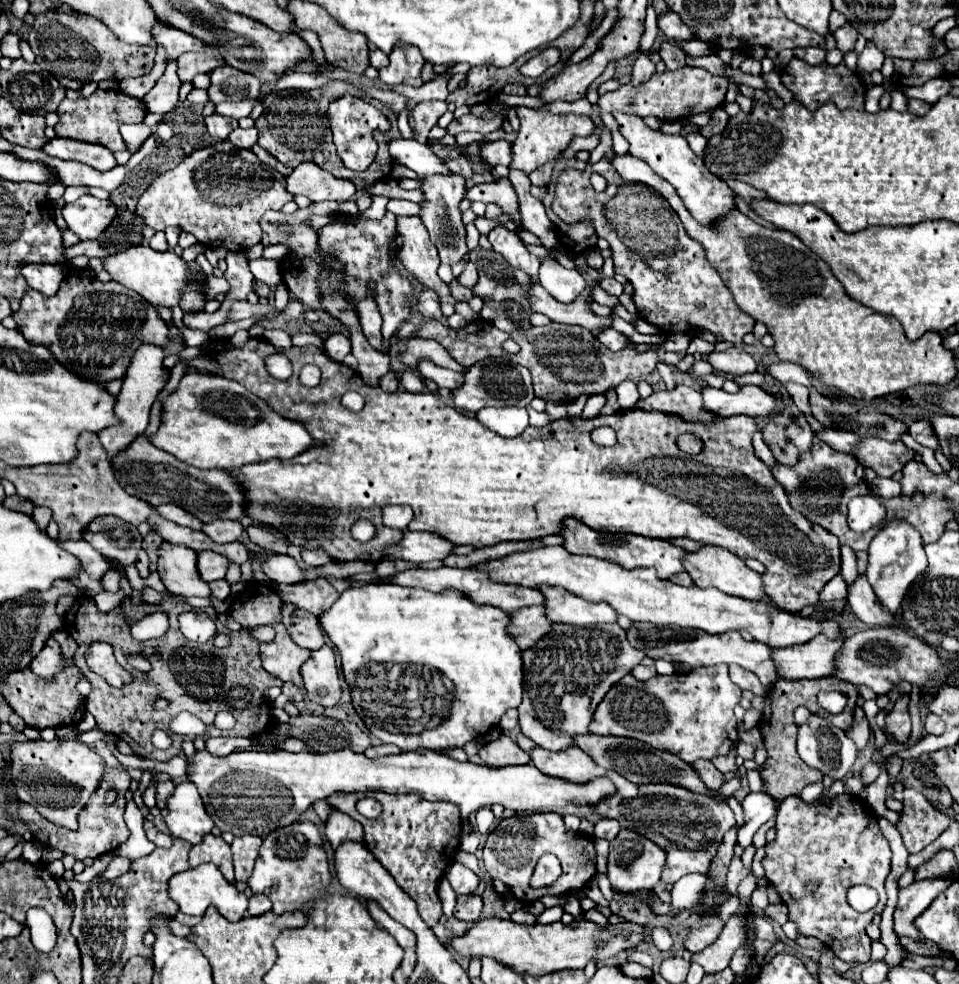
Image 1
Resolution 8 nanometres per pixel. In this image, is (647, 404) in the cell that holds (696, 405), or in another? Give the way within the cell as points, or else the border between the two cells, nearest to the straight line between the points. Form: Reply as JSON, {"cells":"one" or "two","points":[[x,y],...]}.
{"cells":"one","points":[[647,403]]}

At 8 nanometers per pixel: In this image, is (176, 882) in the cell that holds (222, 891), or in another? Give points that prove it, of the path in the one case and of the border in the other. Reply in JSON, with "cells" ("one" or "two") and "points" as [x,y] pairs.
{"cells":"one","points":[[223,896]]}

